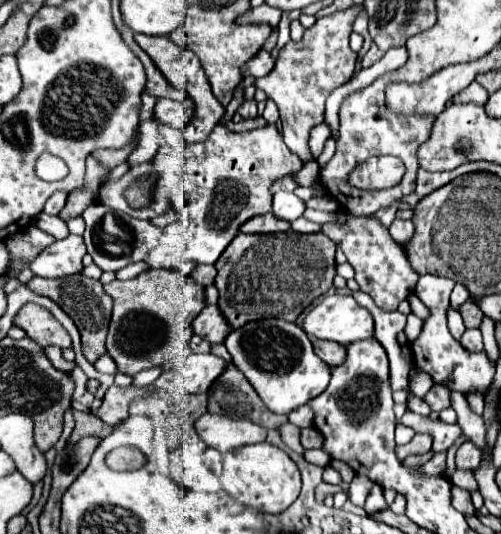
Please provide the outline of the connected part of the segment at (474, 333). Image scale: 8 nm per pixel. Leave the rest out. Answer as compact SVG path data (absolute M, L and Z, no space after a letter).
M465 330L461 344L469 350L469 352L481 352L483 350L483 338L481 338L481 330Z

